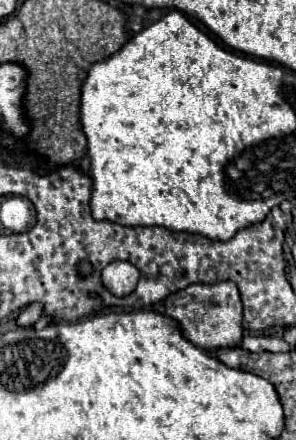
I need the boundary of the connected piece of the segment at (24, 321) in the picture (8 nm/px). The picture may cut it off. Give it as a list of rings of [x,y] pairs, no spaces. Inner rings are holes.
[[[31,303],[27,309],[23,309],[17,317],[17,325],[21,327],[29,327],[29,325],[35,325],[43,315],[43,305],[41,303]]]

